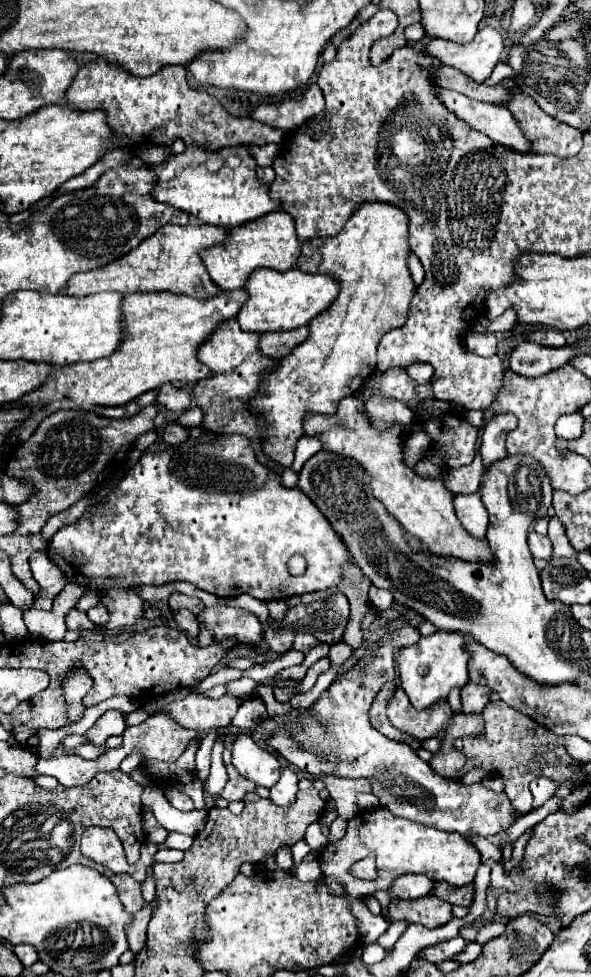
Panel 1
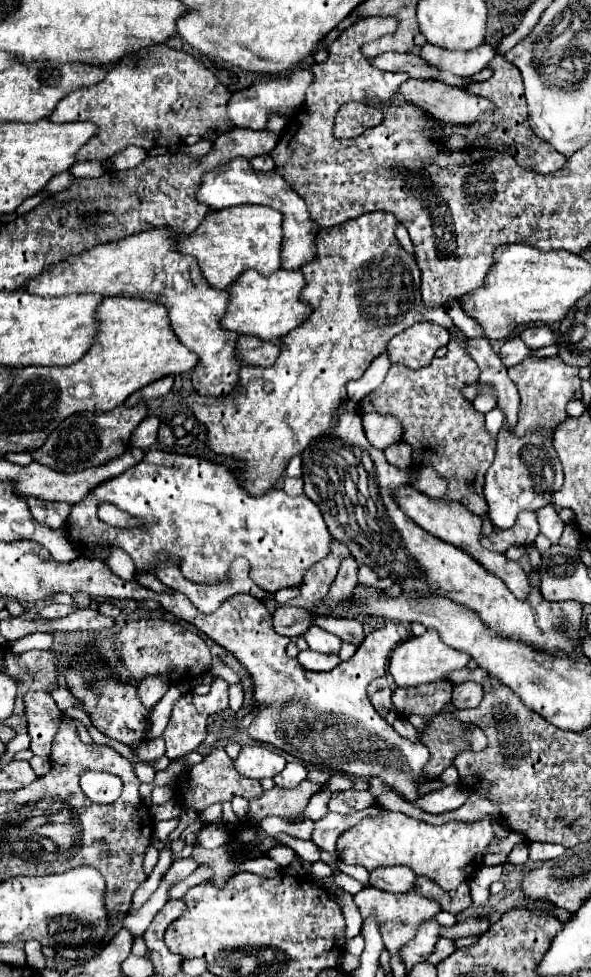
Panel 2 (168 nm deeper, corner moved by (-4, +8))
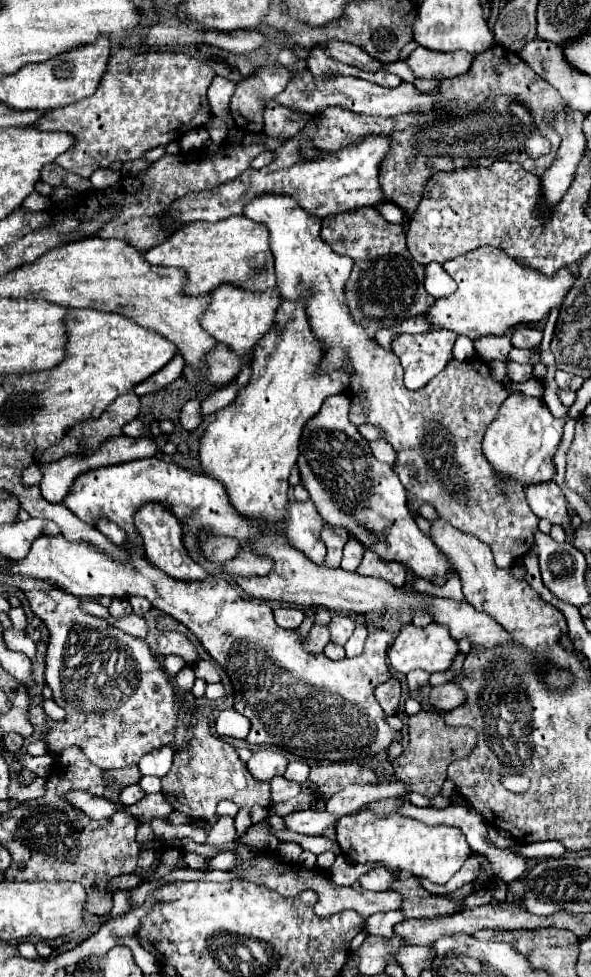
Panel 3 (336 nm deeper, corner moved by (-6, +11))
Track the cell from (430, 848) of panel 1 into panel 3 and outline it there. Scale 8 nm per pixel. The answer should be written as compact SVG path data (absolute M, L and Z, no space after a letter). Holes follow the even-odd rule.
M359 811L337 821L337 841L343 855L353 863L383 861L397 871L407 871L415 877L431 879L433 883L447 883L471 855L465 835L449 825L425 825L399 813L371 815Z

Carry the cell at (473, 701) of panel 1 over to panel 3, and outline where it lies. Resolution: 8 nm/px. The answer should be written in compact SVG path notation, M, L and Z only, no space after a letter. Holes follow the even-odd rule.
M445 683L445 685L433 687L429 693L429 703L439 713L451 711L451 709L459 707L463 701L465 701L465 693L463 693L463 689L457 689L455 683Z

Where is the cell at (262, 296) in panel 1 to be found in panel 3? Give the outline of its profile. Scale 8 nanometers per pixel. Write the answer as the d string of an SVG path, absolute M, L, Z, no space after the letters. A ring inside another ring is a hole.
M219 285L209 295L209 307L203 311L199 323L217 343L227 345L237 355L247 355L257 345L257 341L273 327L273 317L279 305L281 305L281 295L277 293L277 289L257 293L257 291L245 291L241 287Z

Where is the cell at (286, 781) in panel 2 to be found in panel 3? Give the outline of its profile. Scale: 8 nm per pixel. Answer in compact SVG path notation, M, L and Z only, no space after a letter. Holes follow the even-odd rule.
M298 760L289 763L289 767L287 767L287 771L285 771L285 779L303 783L303 781L307 781L307 777L309 777L309 765L307 765L307 763L301 763L301 761Z

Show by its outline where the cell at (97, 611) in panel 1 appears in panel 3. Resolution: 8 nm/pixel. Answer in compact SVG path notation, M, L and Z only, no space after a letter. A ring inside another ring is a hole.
M113 599L111 607L109 607L109 613L115 619L123 619L123 617L131 615L131 605L129 605L127 599Z

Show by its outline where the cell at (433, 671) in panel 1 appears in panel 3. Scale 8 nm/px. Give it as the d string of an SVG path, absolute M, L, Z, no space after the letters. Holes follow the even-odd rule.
M407 623L399 629L389 649L389 661L391 661L391 667L403 675L407 675L413 669L437 673L437 671L447 671L453 659L457 657L457 653L459 653L459 647L457 647L457 641L449 635L449 627L439 623L429 623L427 627L415 627L413 623Z

